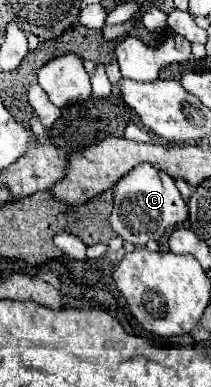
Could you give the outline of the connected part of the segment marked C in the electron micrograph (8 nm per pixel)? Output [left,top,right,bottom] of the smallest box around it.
[110,164,188,246]

